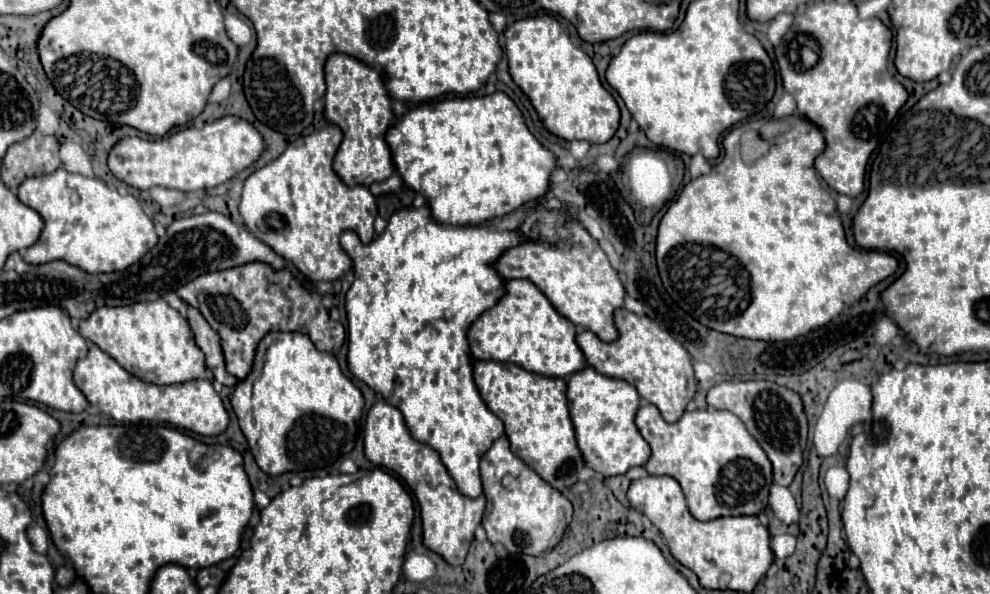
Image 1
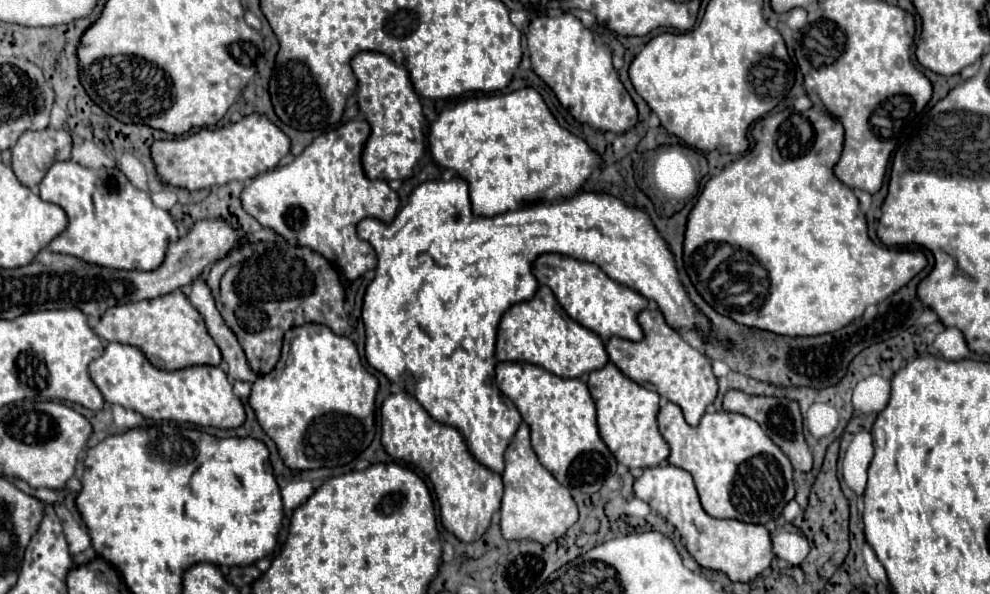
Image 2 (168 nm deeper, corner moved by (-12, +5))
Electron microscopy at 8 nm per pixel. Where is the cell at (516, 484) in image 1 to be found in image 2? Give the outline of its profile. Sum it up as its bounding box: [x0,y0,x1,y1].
[502,423,578,545]

